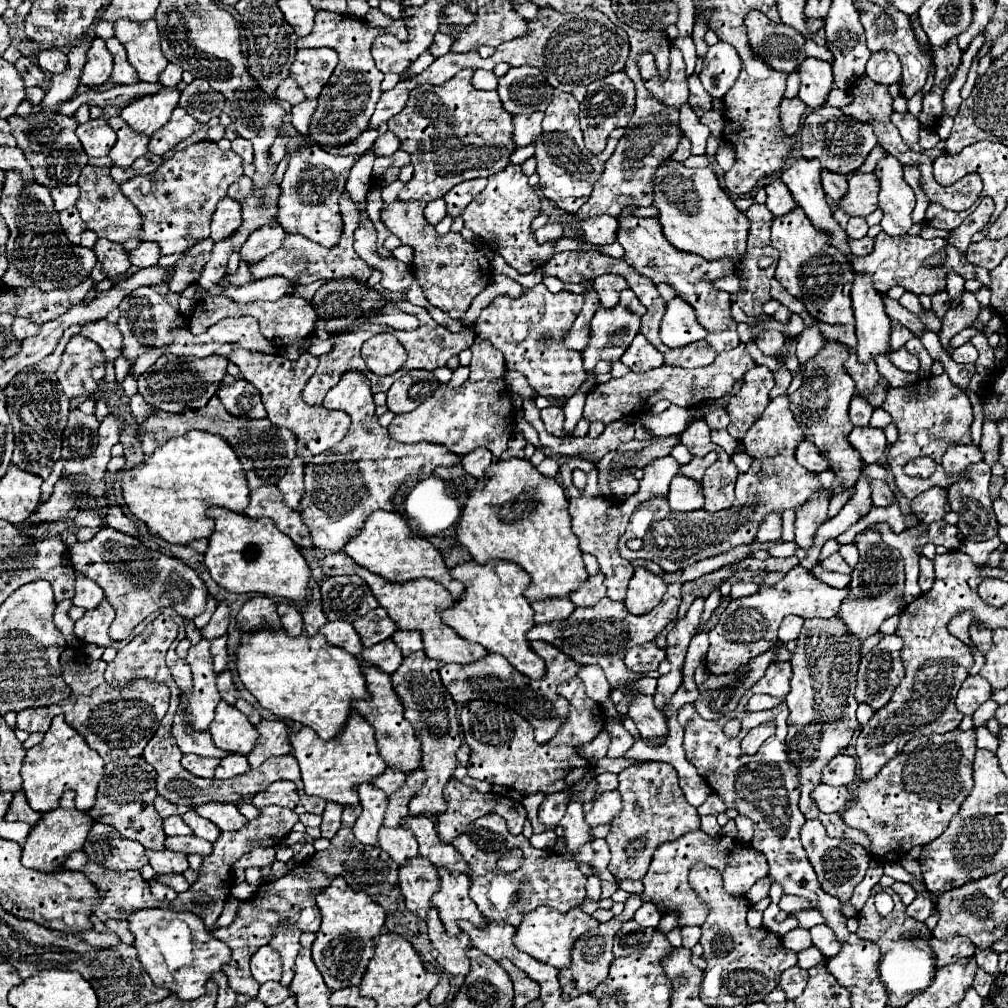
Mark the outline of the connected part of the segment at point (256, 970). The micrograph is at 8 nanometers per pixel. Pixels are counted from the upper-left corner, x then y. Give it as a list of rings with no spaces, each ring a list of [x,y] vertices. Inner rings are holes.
[[[260,947],[250,961],[250,971],[258,983],[266,981],[280,981],[282,979],[282,961],[276,949]]]

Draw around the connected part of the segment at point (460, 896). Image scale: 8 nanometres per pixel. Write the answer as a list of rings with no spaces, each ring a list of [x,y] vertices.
[[[438,869],[440,875],[440,891],[432,895],[432,905],[438,909],[440,919],[448,931],[448,935],[458,933],[458,919],[472,921],[476,925],[484,925],[484,917],[480,915],[476,903],[468,897],[470,877],[466,873]]]

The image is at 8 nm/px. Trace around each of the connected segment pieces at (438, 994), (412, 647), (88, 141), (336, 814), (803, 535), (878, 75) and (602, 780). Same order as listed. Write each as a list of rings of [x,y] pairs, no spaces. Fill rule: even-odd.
[[[442,971],[438,975],[440,975],[440,981],[438,981],[438,985],[428,995],[428,1001],[432,1003],[432,1007],[438,1007],[446,999],[446,995],[450,991],[450,979],[448,979],[448,975],[442,973]]]
[[[398,629],[396,635],[392,635],[392,639],[398,643],[404,657],[408,657],[408,655],[412,655],[424,647],[420,631],[400,631]]]
[[[90,119],[78,125],[76,135],[88,157],[104,157],[116,143],[116,133],[108,127],[106,119]]]
[[[328,803],[326,805],[326,811],[322,815],[322,825],[320,825],[320,831],[322,831],[322,837],[326,839],[332,839],[336,835],[336,831],[340,829],[340,815],[342,815],[342,805],[336,805],[336,803]]]
[[[828,489],[812,493],[802,507],[796,509],[796,521],[794,521],[794,531],[796,531],[796,543],[800,547],[810,547],[814,541],[816,529],[826,521],[828,513],[828,501],[830,493]]]
[[[878,51],[872,53],[868,65],[866,65],[866,75],[876,81],[876,83],[884,83],[884,85],[892,85],[898,83],[902,77],[902,67],[898,61],[898,55],[892,51]]]
[[[596,777],[596,785],[598,785],[598,789],[596,789],[594,799],[596,799],[600,793],[614,791],[614,789],[616,789],[616,783],[618,783],[618,779],[616,779],[616,777]]]

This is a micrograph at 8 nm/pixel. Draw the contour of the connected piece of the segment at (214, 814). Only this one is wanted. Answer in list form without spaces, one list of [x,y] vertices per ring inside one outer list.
[[[202,803],[196,805],[194,811],[210,819],[222,831],[238,831],[238,827],[244,827],[244,823],[248,823],[248,819],[232,803]]]

